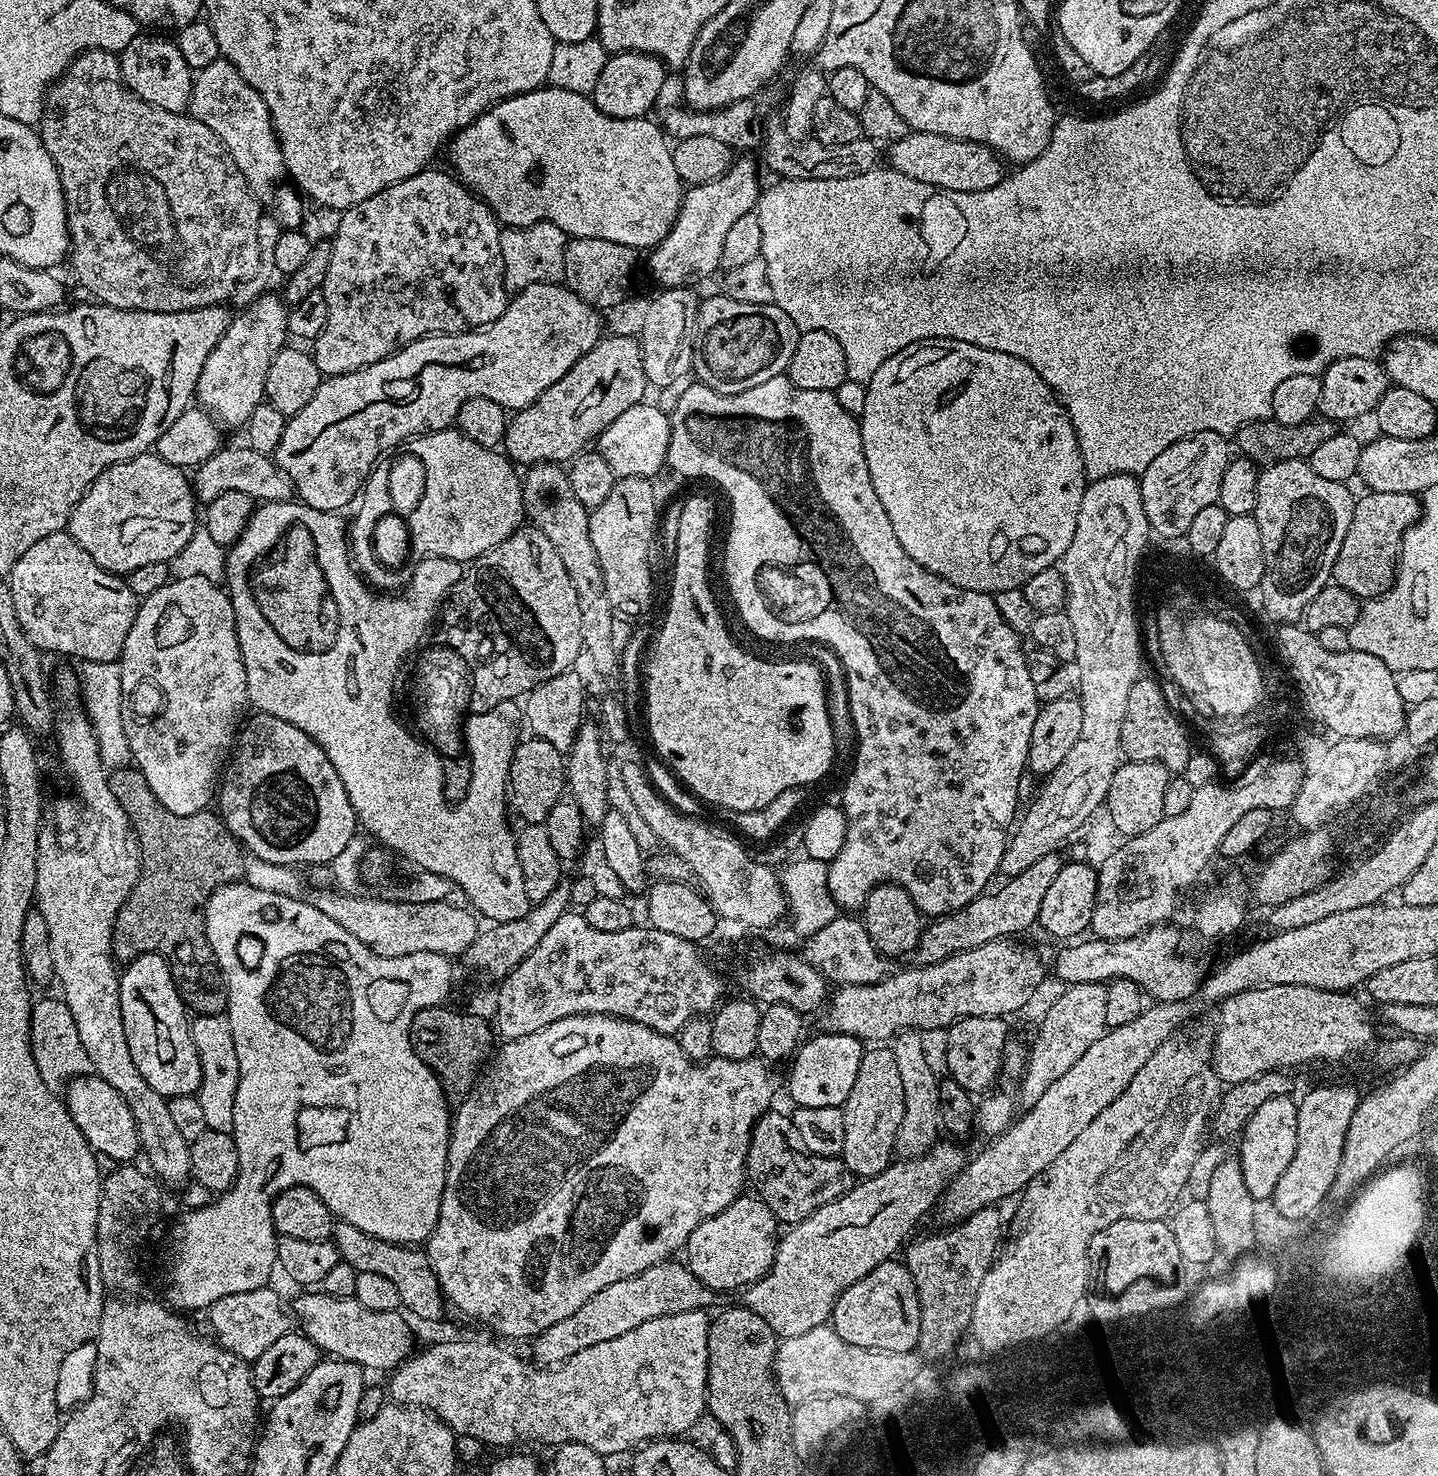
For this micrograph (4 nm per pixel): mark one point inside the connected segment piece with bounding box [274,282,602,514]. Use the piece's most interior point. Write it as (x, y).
(329, 448)

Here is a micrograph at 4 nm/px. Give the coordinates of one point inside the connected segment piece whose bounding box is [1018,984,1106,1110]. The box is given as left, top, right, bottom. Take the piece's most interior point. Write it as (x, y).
(1076, 1020)

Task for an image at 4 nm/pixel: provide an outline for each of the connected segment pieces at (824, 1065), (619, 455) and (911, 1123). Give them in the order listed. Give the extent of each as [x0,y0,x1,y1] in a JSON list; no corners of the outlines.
[[788,1031,866,1108],[598,402,672,478],[890,1030,942,1158]]

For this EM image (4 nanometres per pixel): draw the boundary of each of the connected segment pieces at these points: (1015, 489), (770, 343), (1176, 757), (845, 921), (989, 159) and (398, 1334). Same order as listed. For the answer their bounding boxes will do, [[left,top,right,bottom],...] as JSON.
[[858,338,1090,594],[692,294,801,394],[1120,678,1192,774],[806,914,889,985],[887,130,1006,192],[290,1290,413,1374]]

